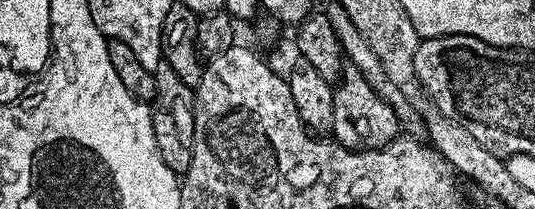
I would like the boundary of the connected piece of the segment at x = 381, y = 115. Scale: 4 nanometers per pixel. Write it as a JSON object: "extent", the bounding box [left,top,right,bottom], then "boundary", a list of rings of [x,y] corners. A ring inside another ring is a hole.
{"extent":[333,66,400,150],"boundary":[[[353,66],[343,67],[342,79],[337,81],[334,90],[333,139],[351,150],[377,150],[397,138],[400,134],[398,123],[397,110],[368,83],[362,71]]]}

